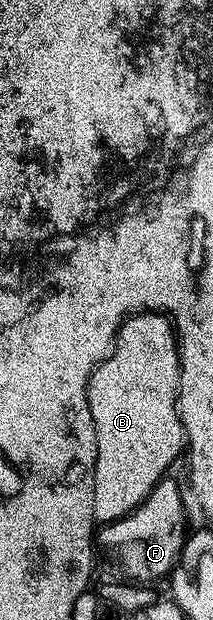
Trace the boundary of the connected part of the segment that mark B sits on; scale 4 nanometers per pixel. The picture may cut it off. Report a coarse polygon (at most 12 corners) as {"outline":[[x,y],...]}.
{"outline":[[175,314],[125,318],[91,384],[103,518],[125,522],[181,444]]}

